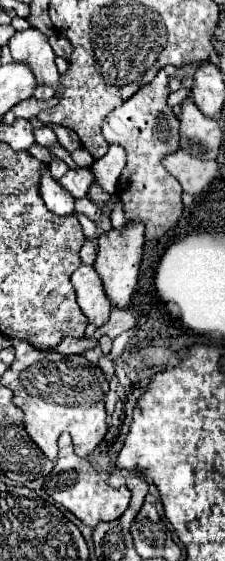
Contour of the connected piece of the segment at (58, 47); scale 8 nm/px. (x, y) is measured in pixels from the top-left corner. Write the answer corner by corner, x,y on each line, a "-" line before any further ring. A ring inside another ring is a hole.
51,34
51,36
49,36
49,42
51,42
51,48
53,48
53,52
55,52
57,56
65,58
67,62
71,60
71,54
73,54
73,46
71,46
71,42
69,42
65,36
59,36
59,34

